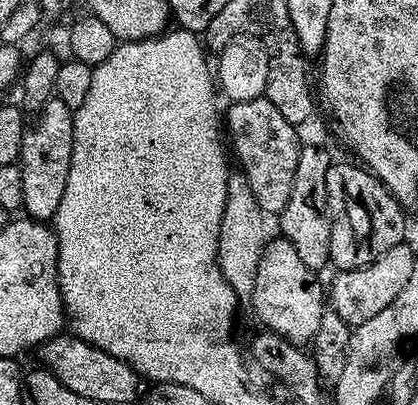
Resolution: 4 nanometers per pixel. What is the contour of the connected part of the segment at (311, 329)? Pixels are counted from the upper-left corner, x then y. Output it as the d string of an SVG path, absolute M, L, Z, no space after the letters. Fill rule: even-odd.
M271 237L256 268L255 291L249 305L269 333L278 334L295 344L313 343L324 309L324 286L318 283L318 278L316 271L300 260L296 247L288 239Z

